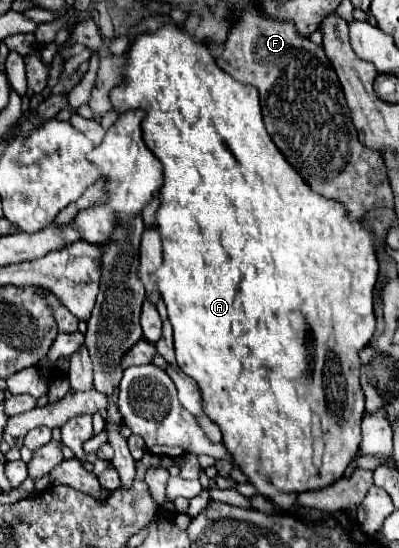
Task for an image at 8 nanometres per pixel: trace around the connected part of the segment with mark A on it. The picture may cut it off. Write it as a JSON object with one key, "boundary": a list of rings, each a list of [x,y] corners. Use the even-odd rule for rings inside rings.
{"boundary":[[[169,23],[155,33],[139,35],[129,49],[125,69],[125,85],[111,91],[111,105],[117,113],[123,113],[127,109],[147,111],[143,119],[143,141],[165,169],[165,185],[161,187],[161,207],[157,213],[157,225],[163,239],[163,265],[157,271],[157,277],[159,291],[167,305],[173,328],[177,365],[185,375],[197,381],[203,397],[203,413],[219,425],[223,433],[223,445],[231,451],[231,455],[235,455],[235,465],[243,471],[255,491],[271,501],[277,509],[289,509],[297,501],[297,493],[311,489],[319,491],[343,477],[347,465],[359,451],[359,423],[365,411],[363,389],[359,385],[359,351],[375,333],[373,287],[377,281],[377,259],[371,233],[359,221],[351,223],[341,203],[325,199],[307,187],[303,177],[285,161],[285,157],[267,135],[259,107],[259,93],[255,91],[255,87],[239,83],[231,75],[221,71],[211,57],[209,47],[197,43],[191,35],[181,31],[179,25]],[[313,415],[317,415],[321,421],[321,439],[325,443],[323,473],[313,467]]]}

